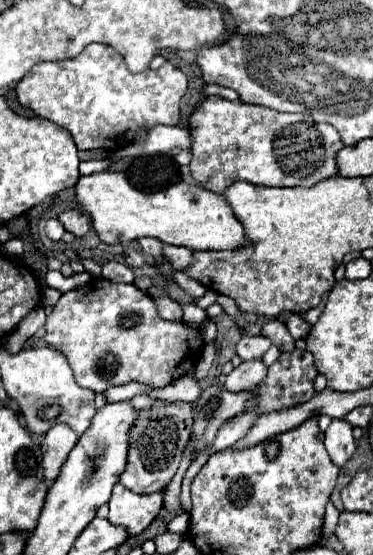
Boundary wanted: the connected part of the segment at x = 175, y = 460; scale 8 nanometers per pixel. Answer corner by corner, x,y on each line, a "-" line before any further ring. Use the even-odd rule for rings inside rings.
166,402
140,412
140,418
132,428
128,464
120,476
120,484
124,484
128,490
136,494
150,494
166,488
166,484
178,470
182,450
190,440
190,430
192,430
192,404

